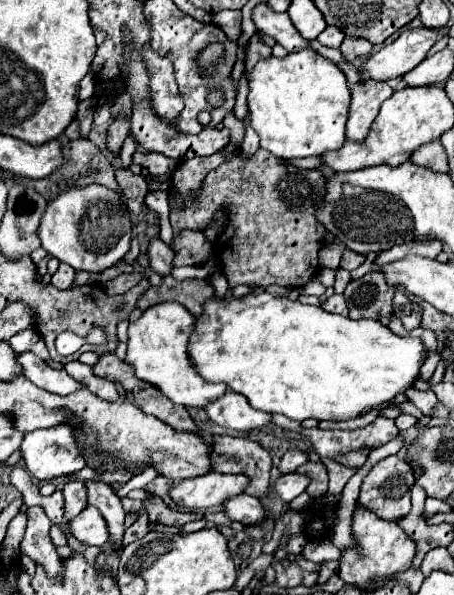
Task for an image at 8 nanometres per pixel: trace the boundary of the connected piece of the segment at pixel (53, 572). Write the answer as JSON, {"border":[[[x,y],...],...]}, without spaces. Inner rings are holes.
{"border":[[[29,507],[27,509],[27,529],[25,537],[21,541],[21,551],[37,565],[41,565],[47,573],[47,577],[61,577],[63,567],[61,567],[61,557],[57,555],[55,545],[51,543],[49,529],[51,521],[45,515],[41,507]]]}

